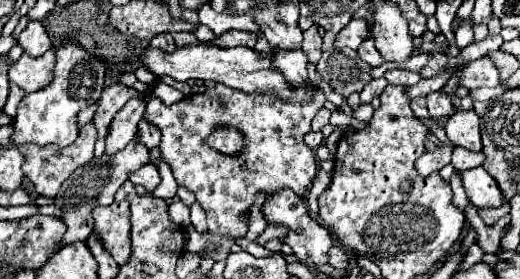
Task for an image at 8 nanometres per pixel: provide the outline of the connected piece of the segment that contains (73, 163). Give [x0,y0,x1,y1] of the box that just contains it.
[19,123,97,197]

